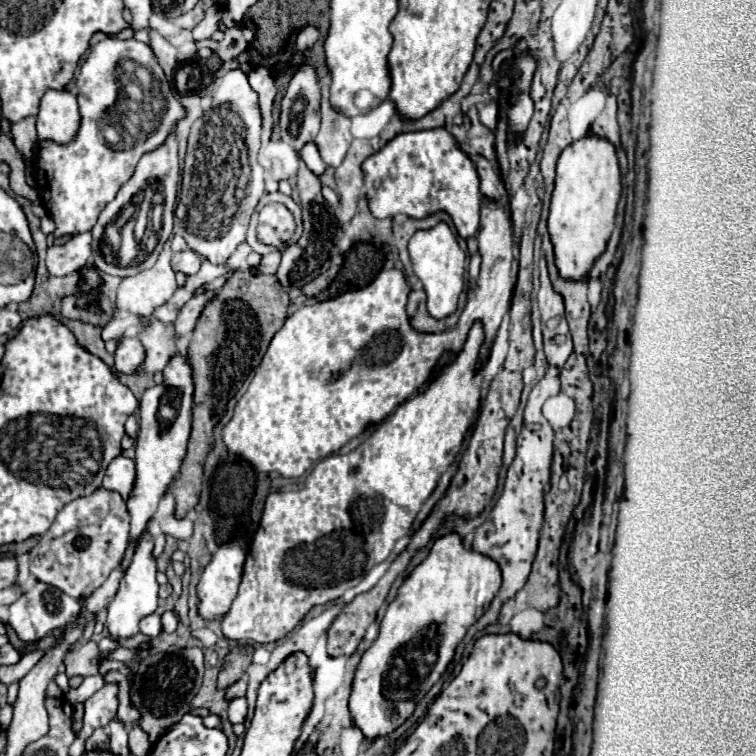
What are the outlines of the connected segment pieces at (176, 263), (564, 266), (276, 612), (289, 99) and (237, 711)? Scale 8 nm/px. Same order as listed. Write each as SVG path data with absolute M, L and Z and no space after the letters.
M192 250L176 252L176 254L172 256L172 268L174 268L176 272L184 272L186 276L196 274L196 272L200 270L200 264L202 264L202 260L200 260L198 254L192 252Z
M588 132L562 150L556 166L556 180L548 216L548 232L554 244L560 276L568 280L580 280L580 276L586 276L590 272L594 260L604 252L606 242L612 234L620 192L622 182L618 156L614 144L608 138L600 138Z
M476 320L456 360L444 366L424 392L402 402L368 440L346 456L338 454L320 460L302 490L274 492L266 498L260 526L246 556L238 596L220 618L226 638L244 638L258 644L284 638L316 604L336 600L348 588L356 586L372 566L390 554L396 540L408 534L424 500L434 492L446 468L458 460L464 440L472 430L470 418L480 408L480 388L484 380L484 368L476 368L484 340L482 322Z
M302 64L290 80L286 96L282 98L282 114L280 114L280 134L286 144L290 144L296 152L314 140L320 130L320 84L316 78L316 68L310 64Z
M236 698L236 700L230 702L230 706L228 706L228 718L230 718L232 724L236 724L236 722L244 722L244 718L246 718L244 698Z

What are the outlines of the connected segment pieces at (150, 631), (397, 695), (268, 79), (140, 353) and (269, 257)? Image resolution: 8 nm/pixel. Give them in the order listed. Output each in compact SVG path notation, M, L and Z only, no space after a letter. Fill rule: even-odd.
M148 614L140 620L140 632L150 636L150 638L156 638L160 634L162 626L160 626L160 616L158 614Z
M458 532L438 536L428 556L404 578L396 598L388 604L388 610L380 622L380 634L374 644L364 652L350 692L350 714L352 722L362 730L366 738L386 736L396 730L414 712L418 700L432 688L432 684L442 676L450 664L458 642L464 638L466 630L484 614L492 598L500 588L500 568L498 564L472 548L466 548Z
M265 67L254 68L248 74L252 88L258 92L260 108L262 108L262 136L268 138L272 132L272 104L276 98L275 80L269 69Z
M122 338L114 358L118 372L136 374L146 360L146 350L138 338Z
M280 250L274 251L274 254L266 254L262 256L260 264L256 266L258 272L262 274L276 274L281 261L282 252Z

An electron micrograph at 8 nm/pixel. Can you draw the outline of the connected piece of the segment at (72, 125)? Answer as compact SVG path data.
M48 90L40 102L38 112L38 138L56 140L60 144L74 138L80 126L76 96L68 90Z

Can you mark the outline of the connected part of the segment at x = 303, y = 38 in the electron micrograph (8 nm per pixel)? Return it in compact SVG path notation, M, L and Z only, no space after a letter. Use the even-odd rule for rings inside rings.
M306 26L306 28L300 30L300 34L298 34L298 38L296 38L296 46L298 46L300 50L308 50L308 48L312 48L318 40L320 40L318 28L316 28L316 26Z

